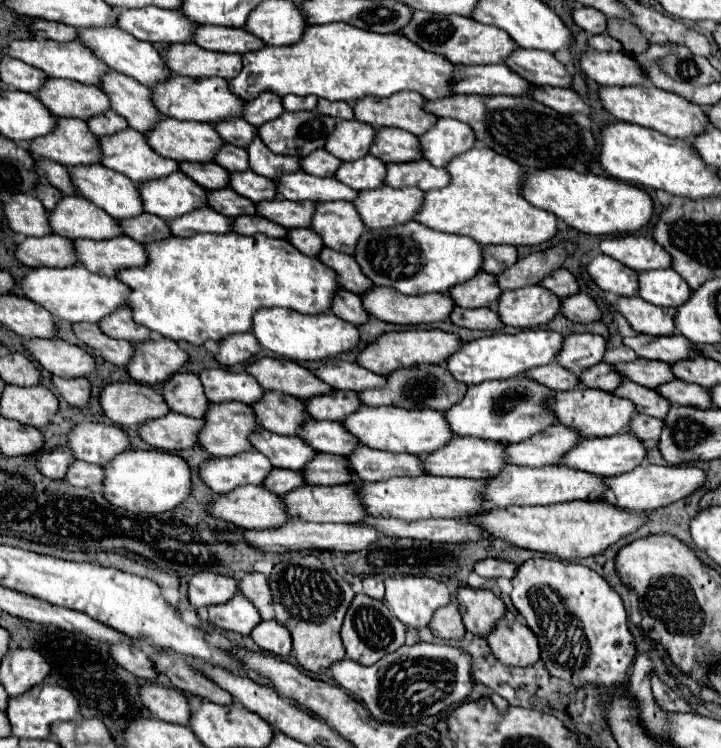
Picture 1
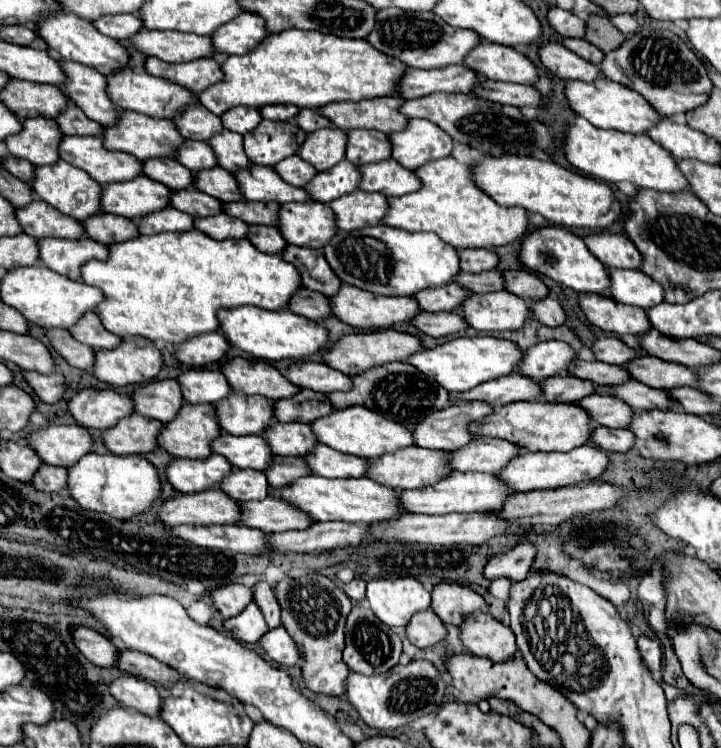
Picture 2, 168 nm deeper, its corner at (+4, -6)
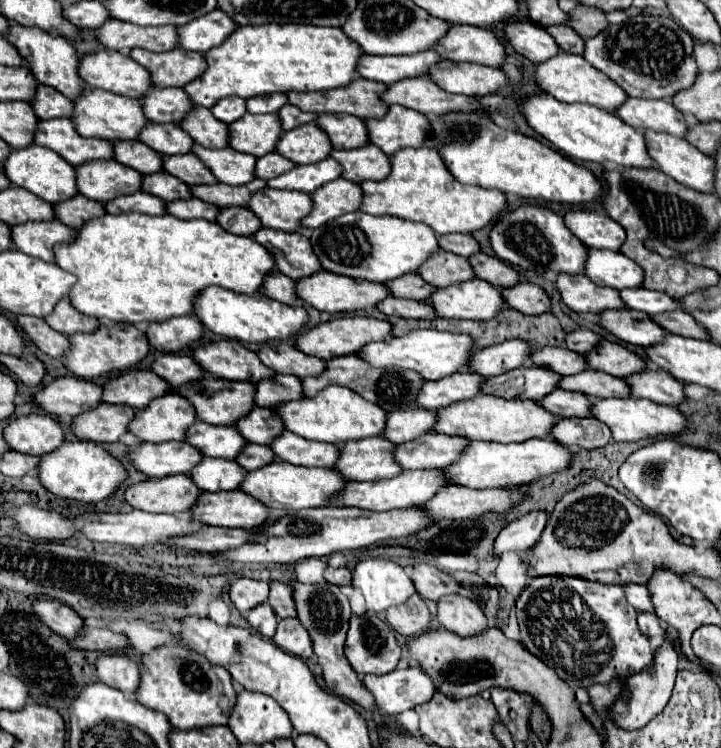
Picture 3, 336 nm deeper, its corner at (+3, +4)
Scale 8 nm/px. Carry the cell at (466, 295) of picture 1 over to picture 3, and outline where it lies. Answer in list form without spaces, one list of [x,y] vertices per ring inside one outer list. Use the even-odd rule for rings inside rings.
[[[399,276],[399,280],[389,280],[387,284],[387,290],[393,294],[393,296],[399,296],[399,298],[411,298],[411,300],[423,300],[429,292],[433,292],[435,288],[431,284],[427,284],[421,276]]]

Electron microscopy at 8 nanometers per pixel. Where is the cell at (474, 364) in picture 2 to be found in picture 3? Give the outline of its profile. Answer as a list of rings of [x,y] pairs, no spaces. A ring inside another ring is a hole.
[[[415,330],[407,336],[387,338],[381,342],[365,344],[359,350],[361,360],[367,360],[373,368],[399,368],[399,370],[415,370],[425,380],[439,380],[453,372],[467,368],[467,362],[473,354],[473,340],[463,334],[439,332],[439,330]]]

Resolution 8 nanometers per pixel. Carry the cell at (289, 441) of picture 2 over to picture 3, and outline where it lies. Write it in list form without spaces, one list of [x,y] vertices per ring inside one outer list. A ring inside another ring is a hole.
[[[255,406],[247,416],[237,420],[233,426],[235,430],[239,430],[239,434],[245,436],[247,442],[253,444],[271,444],[271,440],[285,430],[283,422],[273,410],[259,406]]]

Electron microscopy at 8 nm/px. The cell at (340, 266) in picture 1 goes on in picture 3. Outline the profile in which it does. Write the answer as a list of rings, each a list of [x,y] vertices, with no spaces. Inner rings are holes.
[[[259,228],[259,232],[253,234],[253,240],[263,244],[263,248],[271,252],[277,270],[293,280],[311,276],[313,272],[321,270],[321,264],[313,254],[309,240],[301,232],[293,234],[283,230]]]

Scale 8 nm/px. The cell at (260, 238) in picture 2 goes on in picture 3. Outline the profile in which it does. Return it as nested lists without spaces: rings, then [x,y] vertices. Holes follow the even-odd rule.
[[[221,208],[217,214],[217,224],[239,236],[253,236],[253,232],[261,228],[261,222],[257,216],[251,216],[249,208]]]

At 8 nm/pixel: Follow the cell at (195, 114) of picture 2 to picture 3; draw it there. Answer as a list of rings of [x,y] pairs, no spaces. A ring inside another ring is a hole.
[[[153,86],[151,92],[143,98],[143,112],[151,122],[175,122],[193,108],[193,102],[181,88],[157,88]]]

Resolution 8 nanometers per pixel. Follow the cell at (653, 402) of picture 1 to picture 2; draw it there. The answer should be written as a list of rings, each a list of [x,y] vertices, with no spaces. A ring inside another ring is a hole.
[[[592,394],[588,398],[582,398],[578,406],[582,406],[594,422],[610,428],[626,428],[630,424],[630,412],[634,414],[634,410],[626,406],[626,402],[614,398],[612,394]]]

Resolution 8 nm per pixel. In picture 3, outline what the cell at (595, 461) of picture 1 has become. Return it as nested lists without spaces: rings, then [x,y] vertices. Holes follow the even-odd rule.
[[[527,440],[519,444],[497,444],[497,442],[471,442],[463,450],[463,456],[443,468],[449,484],[467,486],[467,488],[515,488],[517,484],[527,484],[539,476],[549,476],[553,472],[565,470],[571,464],[571,450],[565,446],[543,440]]]

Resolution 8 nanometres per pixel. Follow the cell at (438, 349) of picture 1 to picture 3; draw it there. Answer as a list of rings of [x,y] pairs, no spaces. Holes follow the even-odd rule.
[[[343,316],[335,320],[327,320],[323,324],[313,326],[309,332],[299,334],[295,340],[295,348],[309,356],[317,356],[321,360],[331,360],[335,356],[345,356],[345,354],[355,354],[361,350],[363,344],[375,342],[375,340],[385,340],[391,334],[391,326],[385,320],[377,318],[367,318],[367,316]]]

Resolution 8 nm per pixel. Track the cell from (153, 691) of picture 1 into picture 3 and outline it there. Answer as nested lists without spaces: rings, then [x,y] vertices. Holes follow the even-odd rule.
[[[103,654],[95,662],[97,678],[125,694],[135,694],[139,686],[139,666],[125,654]]]

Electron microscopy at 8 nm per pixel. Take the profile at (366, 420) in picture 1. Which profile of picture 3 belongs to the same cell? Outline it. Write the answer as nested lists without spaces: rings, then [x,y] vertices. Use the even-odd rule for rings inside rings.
[[[327,386],[319,396],[315,398],[301,398],[301,400],[289,400],[283,404],[277,404],[273,408],[277,416],[281,416],[283,426],[289,432],[295,432],[297,436],[303,436],[307,440],[319,440],[319,442],[331,442],[331,444],[345,444],[347,440],[361,440],[369,436],[379,436],[385,428],[385,412],[367,400],[363,400],[359,394],[351,392],[343,386]]]

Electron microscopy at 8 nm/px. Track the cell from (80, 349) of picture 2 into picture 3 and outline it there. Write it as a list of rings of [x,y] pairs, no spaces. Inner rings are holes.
[[[17,316],[17,324],[21,326],[21,330],[25,332],[25,338],[31,340],[41,352],[45,352],[51,358],[63,358],[63,354],[67,352],[67,336],[61,332],[55,332],[53,328],[47,326],[47,322],[43,318],[35,318],[35,316]]]

